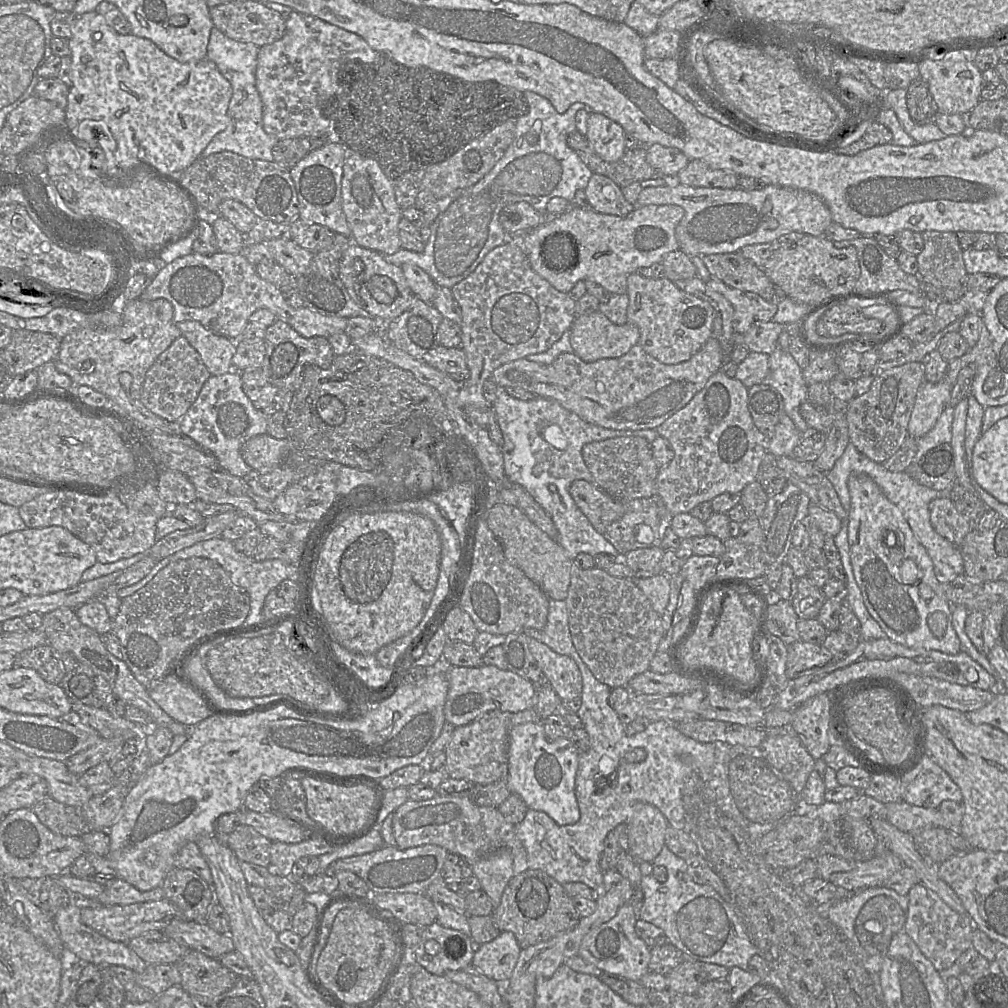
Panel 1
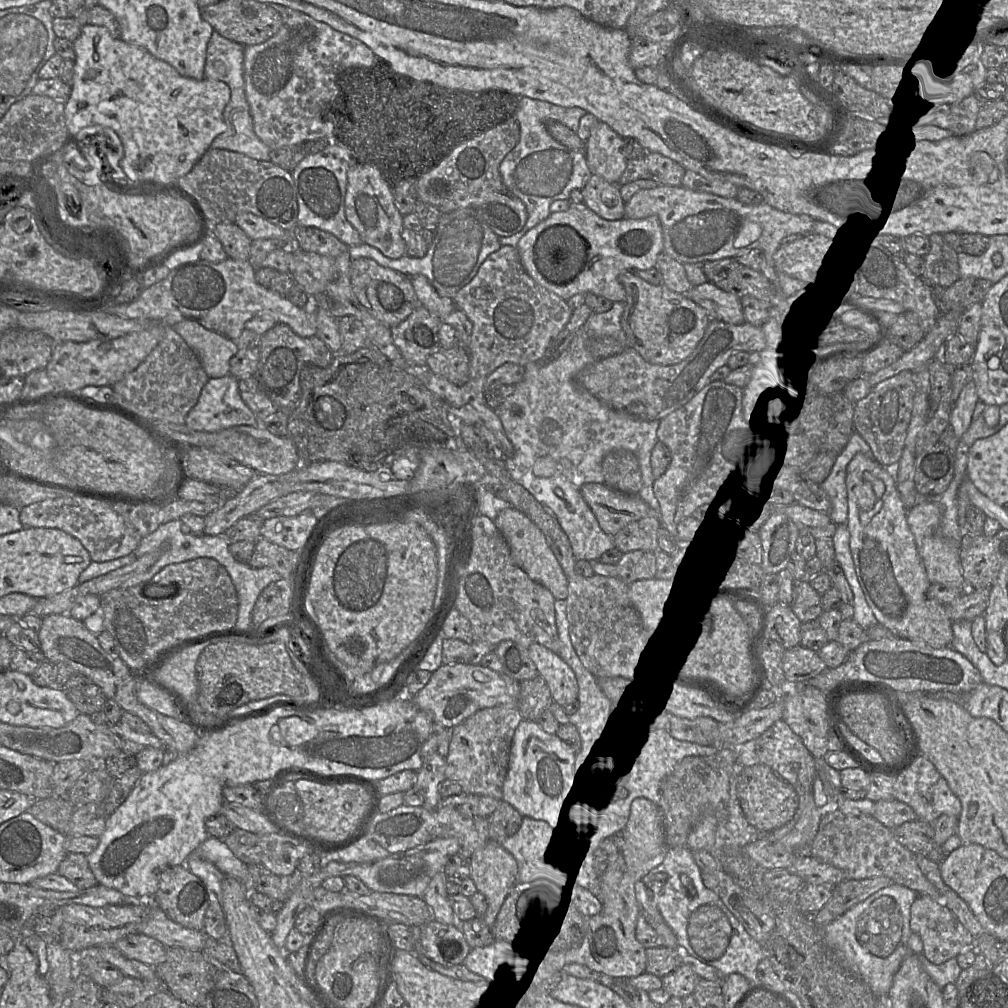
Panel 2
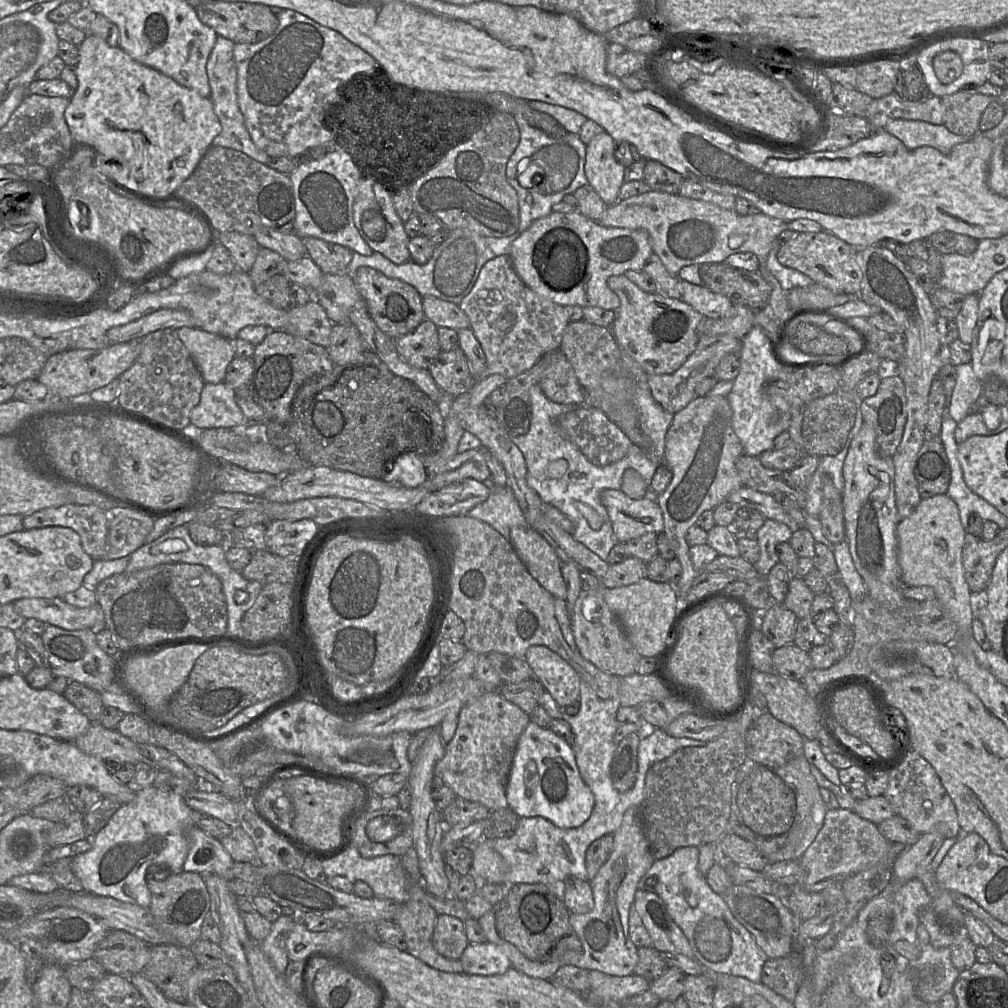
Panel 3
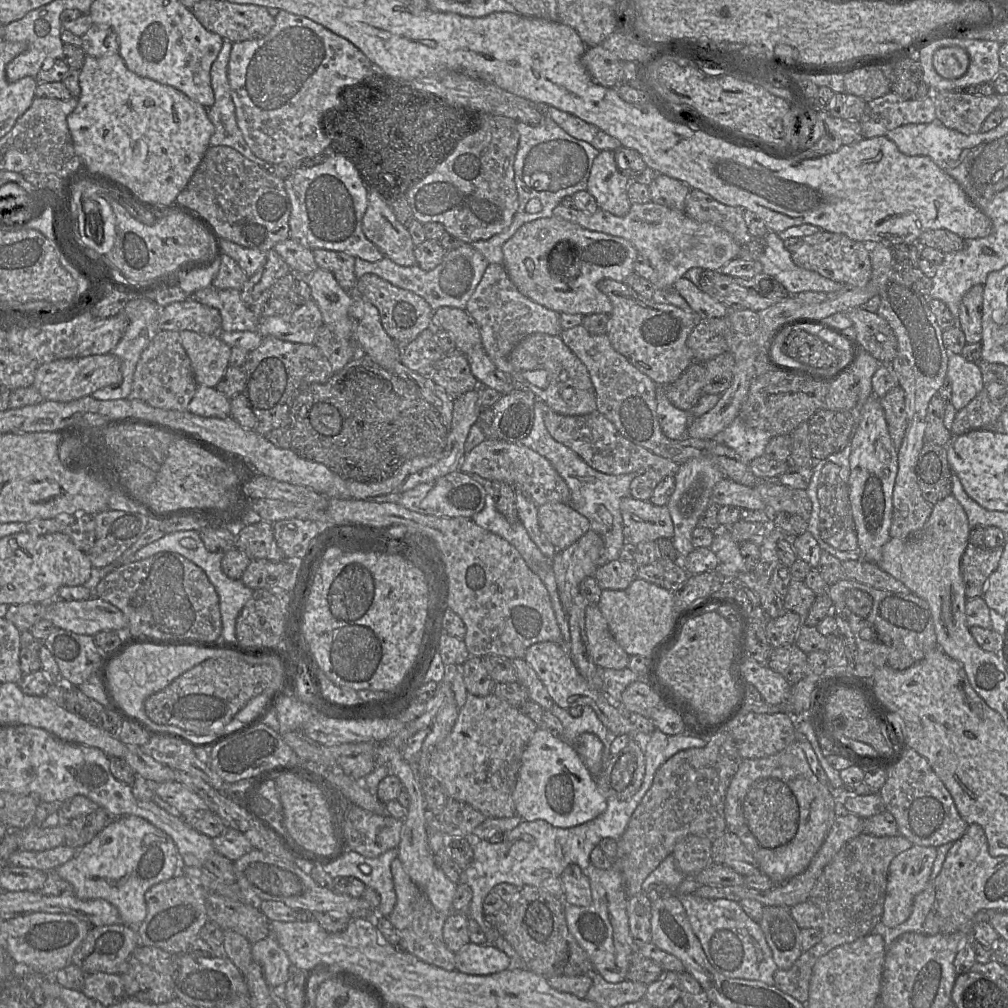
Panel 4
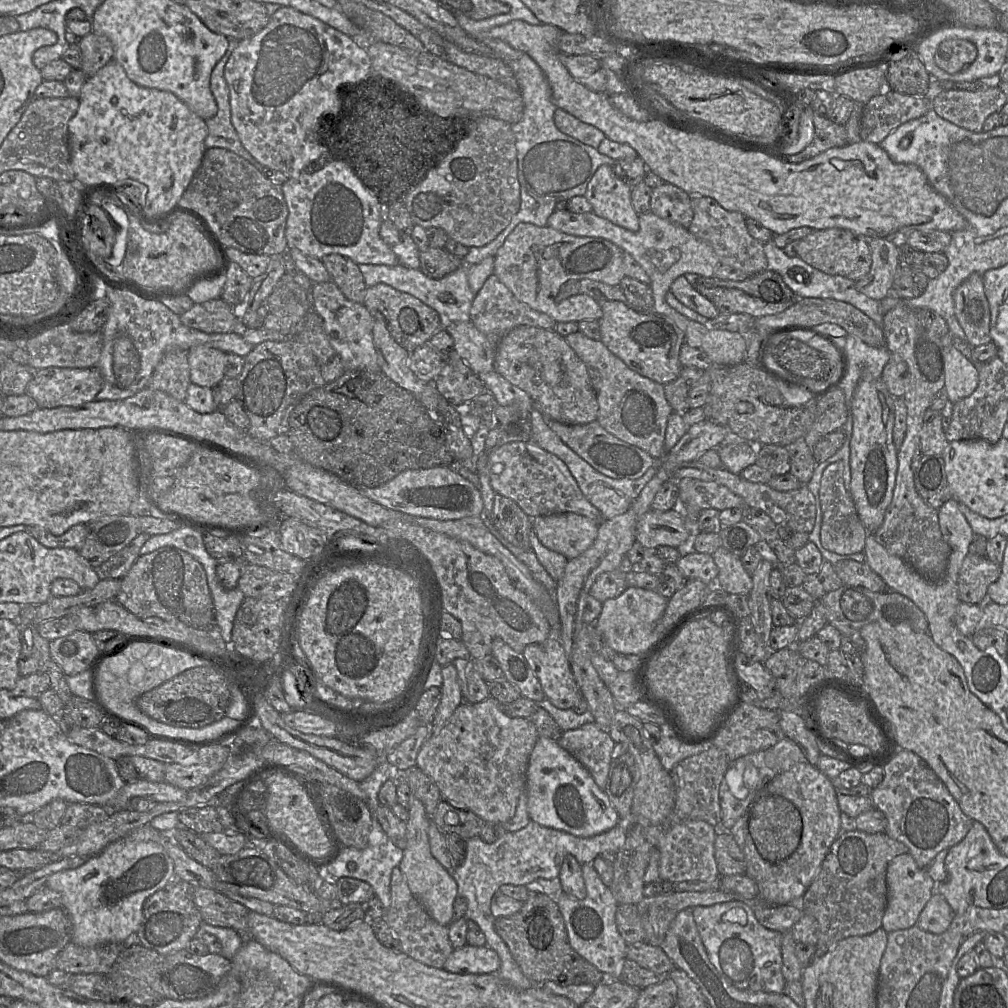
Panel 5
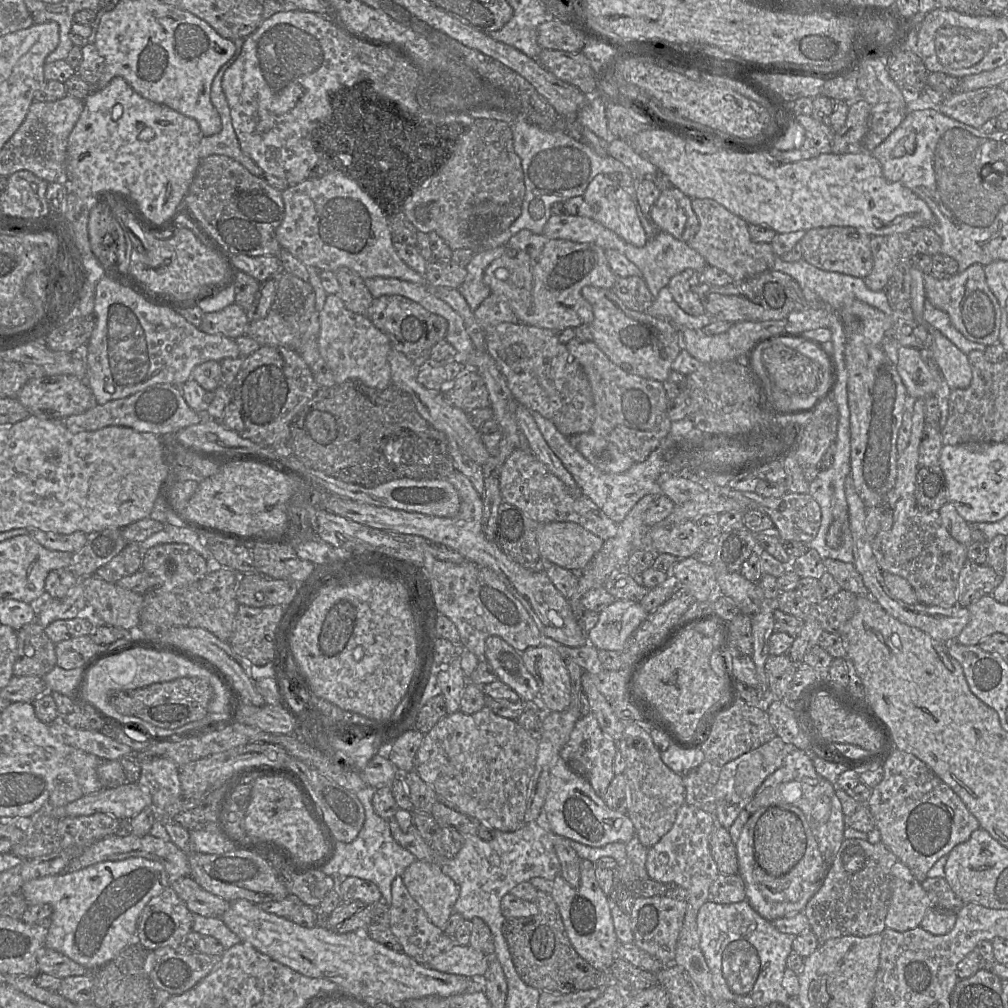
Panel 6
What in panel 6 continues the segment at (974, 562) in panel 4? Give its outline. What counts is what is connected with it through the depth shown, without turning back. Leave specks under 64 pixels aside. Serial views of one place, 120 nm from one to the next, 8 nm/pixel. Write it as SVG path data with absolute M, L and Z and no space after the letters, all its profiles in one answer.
M967 559L958 578L957 605L967 607L985 595L991 595L1001 579L988 564L979 565Z

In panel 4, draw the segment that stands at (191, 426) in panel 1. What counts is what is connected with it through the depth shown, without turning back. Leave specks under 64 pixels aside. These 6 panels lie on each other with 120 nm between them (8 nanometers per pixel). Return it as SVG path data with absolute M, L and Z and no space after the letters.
M198 385L187 411L206 418L226 418L230 416L230 399L215 388Z

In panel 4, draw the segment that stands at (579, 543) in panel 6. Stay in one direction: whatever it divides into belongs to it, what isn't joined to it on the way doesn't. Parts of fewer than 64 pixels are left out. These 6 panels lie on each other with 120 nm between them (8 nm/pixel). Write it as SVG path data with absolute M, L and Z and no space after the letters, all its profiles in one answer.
M549 502L538 507L541 531L557 550L563 550L590 530L589 520L571 505Z

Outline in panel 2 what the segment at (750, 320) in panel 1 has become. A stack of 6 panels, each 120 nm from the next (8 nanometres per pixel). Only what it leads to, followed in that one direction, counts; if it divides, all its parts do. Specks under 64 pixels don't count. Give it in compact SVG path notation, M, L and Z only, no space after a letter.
M710 281L699 286L692 286L686 295L694 302L709 299L716 305L715 318L728 324L740 325L745 322L742 311L741 299L718 288Z

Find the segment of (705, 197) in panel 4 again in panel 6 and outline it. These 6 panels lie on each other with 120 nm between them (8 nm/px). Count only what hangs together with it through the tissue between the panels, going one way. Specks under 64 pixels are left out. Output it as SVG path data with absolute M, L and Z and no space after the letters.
M692 199L692 209L699 220L699 230L687 243L703 256L707 265L730 275L735 282L744 281L773 269L776 254L769 243L754 242L747 222L712 199Z

